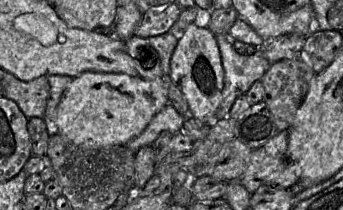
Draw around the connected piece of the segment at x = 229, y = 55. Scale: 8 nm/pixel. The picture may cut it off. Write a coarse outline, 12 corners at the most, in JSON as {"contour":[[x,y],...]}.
{"contour":[[215,37],[224,71],[222,102],[214,119],[230,119],[235,99],[246,94],[272,65],[261,50],[235,52]]}

